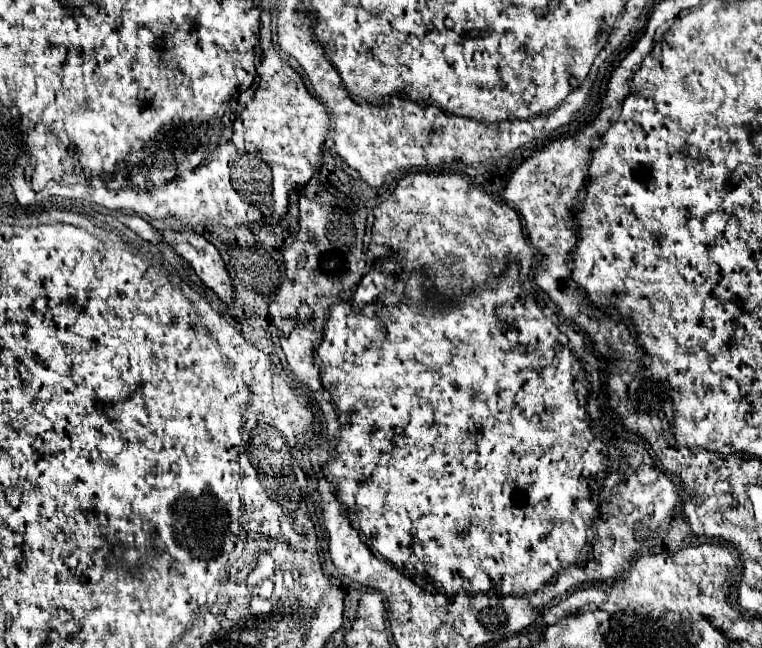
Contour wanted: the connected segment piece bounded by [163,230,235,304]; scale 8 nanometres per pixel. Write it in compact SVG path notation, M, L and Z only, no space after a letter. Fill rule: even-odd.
M163 232L165 242L183 256L197 272L197 276L203 280L205 286L209 286L225 304L231 304L233 294L233 280L229 278L229 272L223 264L221 254L213 244L209 244L203 236L195 232Z

